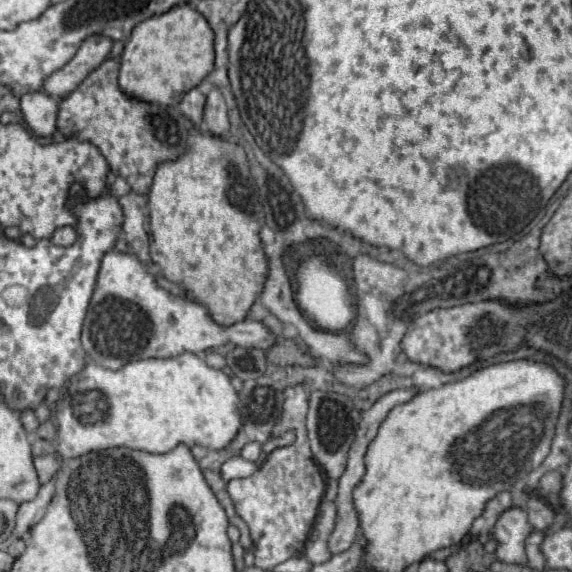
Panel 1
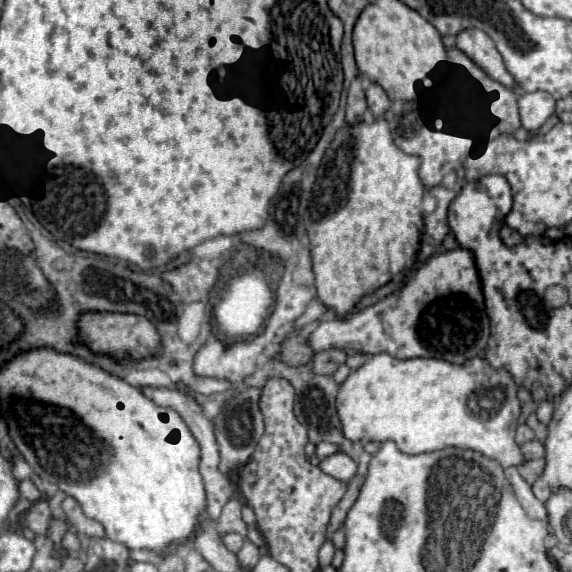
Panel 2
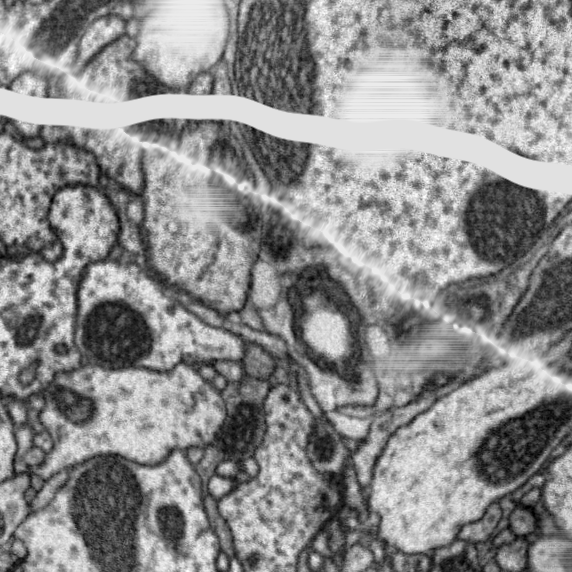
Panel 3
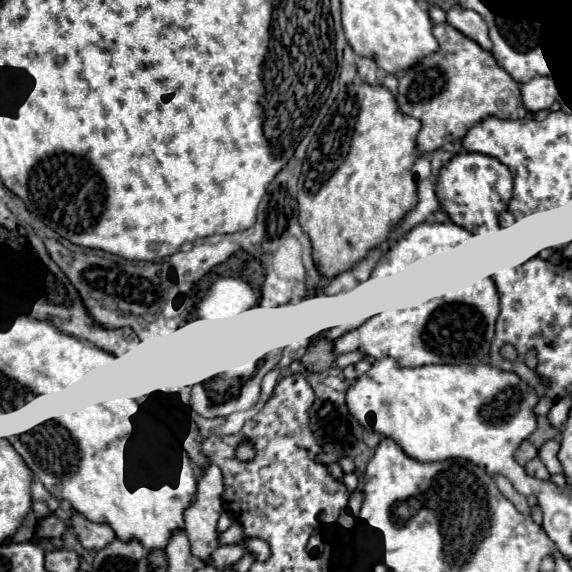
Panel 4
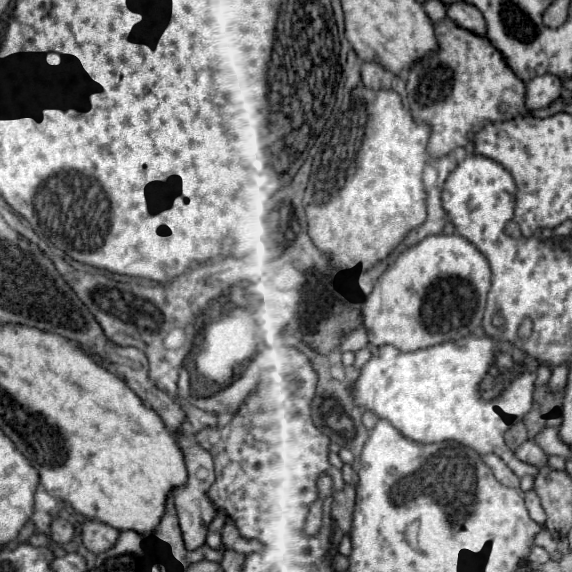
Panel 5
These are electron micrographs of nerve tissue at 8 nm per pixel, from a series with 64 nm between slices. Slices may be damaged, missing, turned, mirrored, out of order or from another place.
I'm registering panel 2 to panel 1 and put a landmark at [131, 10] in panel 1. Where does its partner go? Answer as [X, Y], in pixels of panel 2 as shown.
[440, 10]

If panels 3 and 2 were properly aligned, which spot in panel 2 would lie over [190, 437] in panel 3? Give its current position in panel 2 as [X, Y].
[375, 424]

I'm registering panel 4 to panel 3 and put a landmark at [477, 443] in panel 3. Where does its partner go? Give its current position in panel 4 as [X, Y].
[92, 443]

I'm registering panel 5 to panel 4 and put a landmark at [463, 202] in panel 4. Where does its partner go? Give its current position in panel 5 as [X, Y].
[469, 214]

